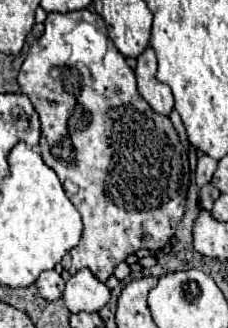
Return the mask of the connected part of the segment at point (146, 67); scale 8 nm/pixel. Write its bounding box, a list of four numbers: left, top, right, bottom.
[135,46,173,116]

